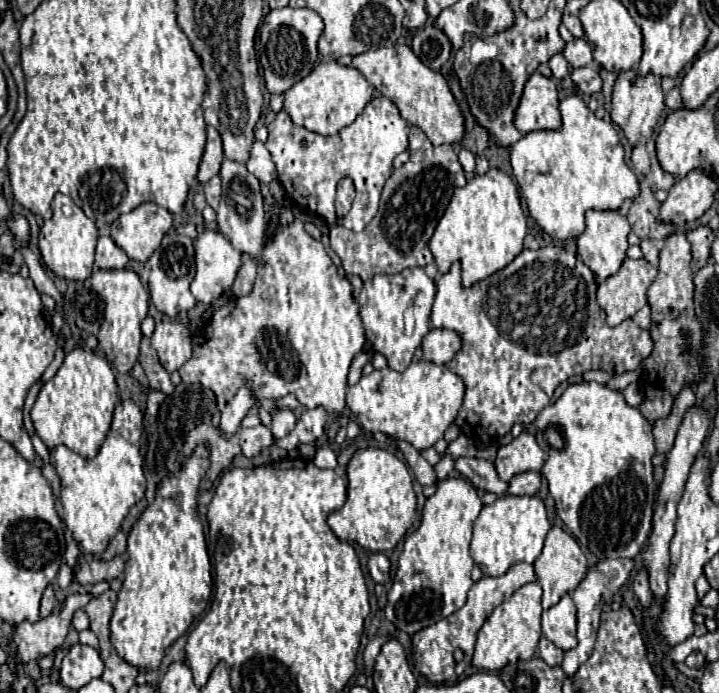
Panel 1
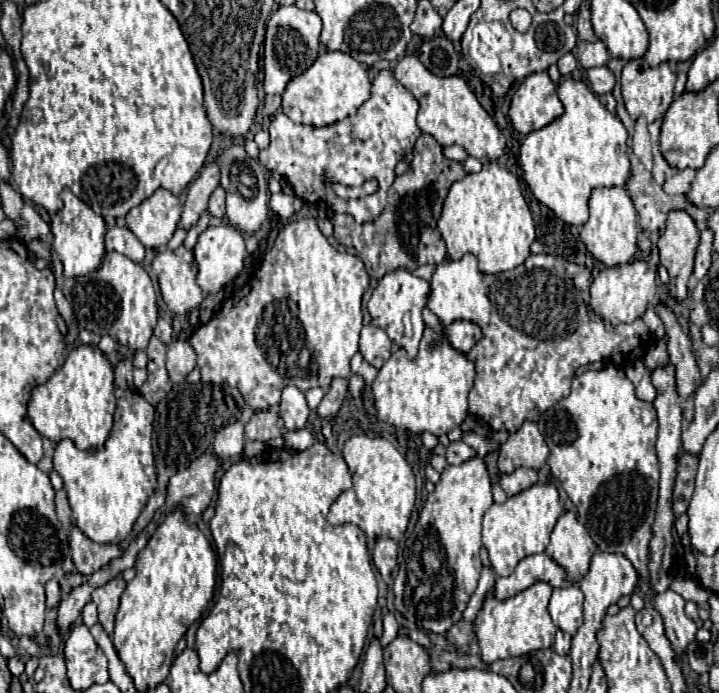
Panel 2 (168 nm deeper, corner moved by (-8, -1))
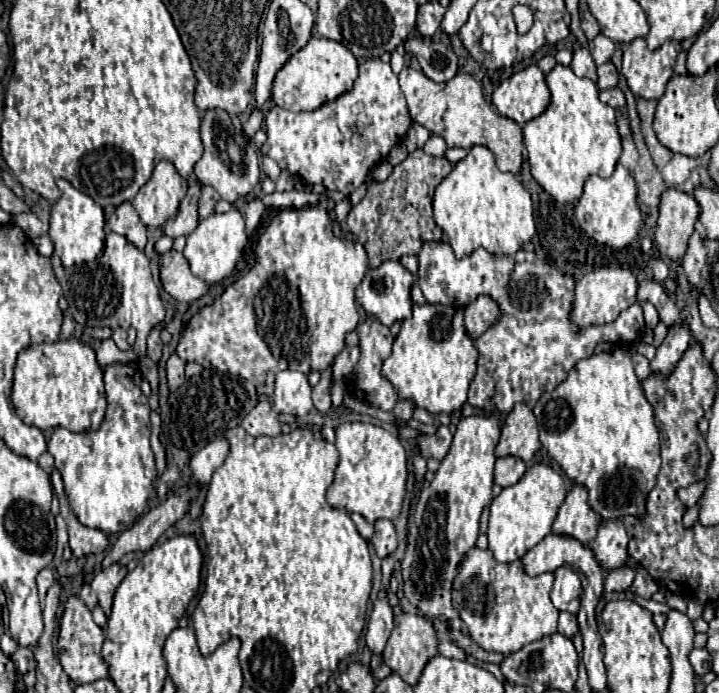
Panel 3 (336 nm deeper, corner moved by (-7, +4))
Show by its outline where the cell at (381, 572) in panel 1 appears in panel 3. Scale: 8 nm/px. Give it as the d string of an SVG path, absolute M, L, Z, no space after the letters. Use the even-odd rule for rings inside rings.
M377 520L375 522L375 534L371 538L371 544L373 544L375 554L379 558L385 558L385 556L393 554L395 548L397 548L397 544L399 544L393 522L389 522L389 520Z

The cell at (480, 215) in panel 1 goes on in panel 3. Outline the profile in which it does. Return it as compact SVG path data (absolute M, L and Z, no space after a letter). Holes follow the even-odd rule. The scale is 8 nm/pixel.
M473 146L467 158L457 162L451 174L437 186L433 212L457 258L465 258L481 246L493 256L513 256L535 234L529 192L515 174L497 168L493 154L485 146Z

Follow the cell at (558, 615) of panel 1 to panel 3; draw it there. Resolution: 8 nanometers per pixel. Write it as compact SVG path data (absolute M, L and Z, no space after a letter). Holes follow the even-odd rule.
M557 568L555 570L555 584L551 590L551 602L557 610L577 614L581 604L581 582L577 572L571 568Z

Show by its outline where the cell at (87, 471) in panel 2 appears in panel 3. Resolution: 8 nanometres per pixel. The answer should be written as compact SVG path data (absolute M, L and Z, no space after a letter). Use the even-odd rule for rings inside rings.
M105 366L107 414L99 430L73 434L65 428L55 428L47 450L55 458L55 468L63 476L65 492L71 510L83 526L103 530L105 534L119 534L133 526L145 512L151 494L155 492L157 468L149 446L149 404L139 384L141 374L137 366Z

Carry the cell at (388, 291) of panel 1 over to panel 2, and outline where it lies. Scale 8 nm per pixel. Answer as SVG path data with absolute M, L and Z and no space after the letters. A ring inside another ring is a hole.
M396 269L392 273L386 273L378 281L378 285L376 285L376 289L374 289L374 293L372 293L372 297L370 297L368 305L366 305L368 313L372 317L372 325L384 329L386 335L394 343L398 343L400 347L404 347L408 351L410 359L414 359L414 355L418 355L418 343L420 343L422 331L424 331L422 309L426 305L426 295L428 293L430 293L430 283L428 281L412 275L406 269ZM411 320L412 331L408 330L409 327L406 327L406 323Z

